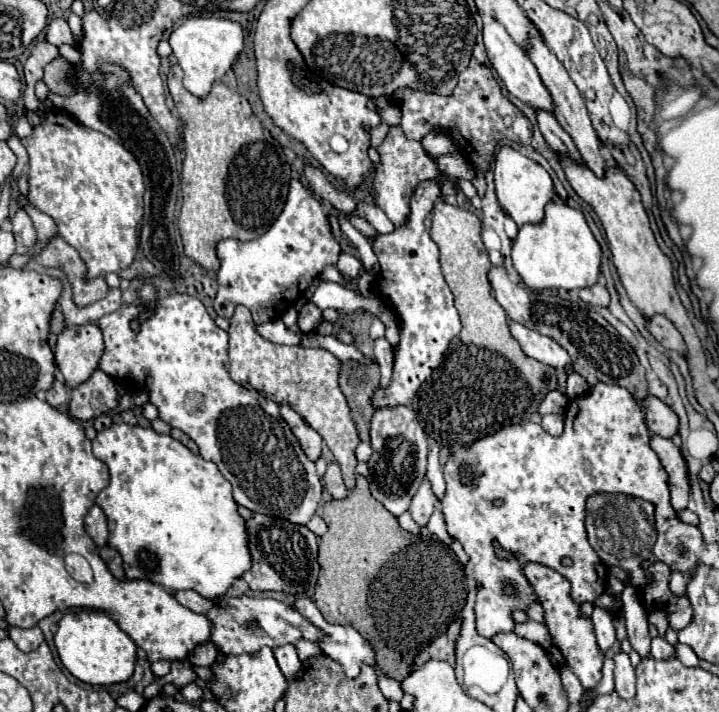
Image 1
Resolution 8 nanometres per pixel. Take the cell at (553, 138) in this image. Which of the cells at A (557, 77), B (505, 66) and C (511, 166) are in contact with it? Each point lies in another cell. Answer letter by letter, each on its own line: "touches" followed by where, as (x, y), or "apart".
A: touches (569, 136)
B: touches (544, 109)
C: apart

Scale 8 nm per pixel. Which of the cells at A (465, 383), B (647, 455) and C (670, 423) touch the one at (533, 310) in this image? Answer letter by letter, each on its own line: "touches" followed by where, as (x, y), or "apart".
A: touches (494, 294)
B: touches (617, 386)
C: touches (641, 398)

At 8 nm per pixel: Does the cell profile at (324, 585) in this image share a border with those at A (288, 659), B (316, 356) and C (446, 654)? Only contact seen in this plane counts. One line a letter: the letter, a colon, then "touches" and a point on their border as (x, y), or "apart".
A: apart
B: touches (355, 482)
C: touches (433, 639)

